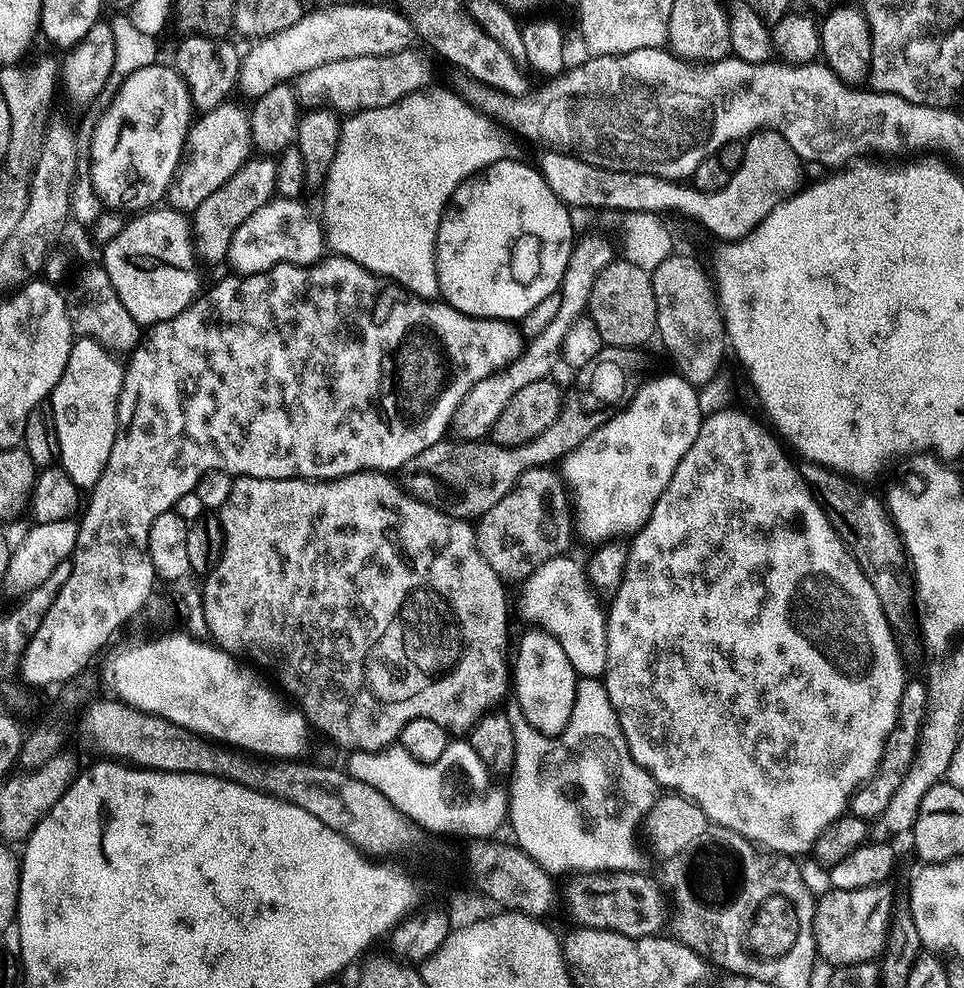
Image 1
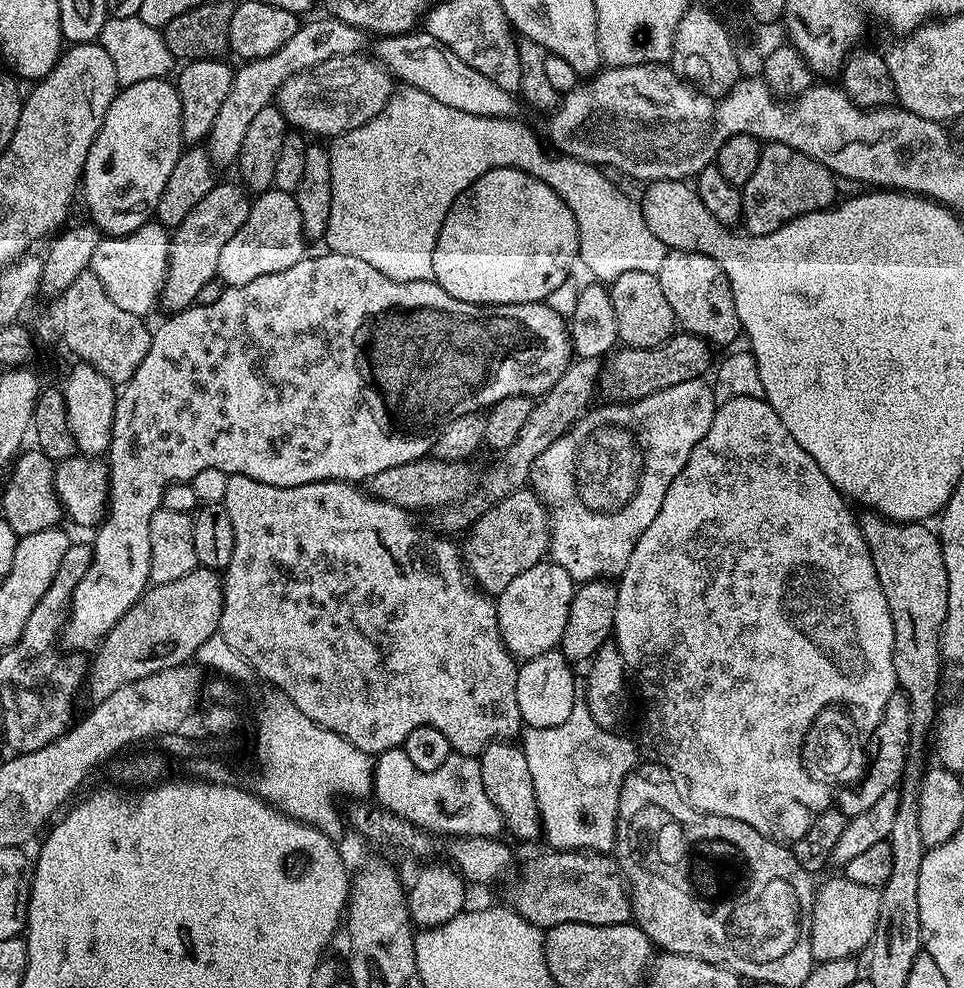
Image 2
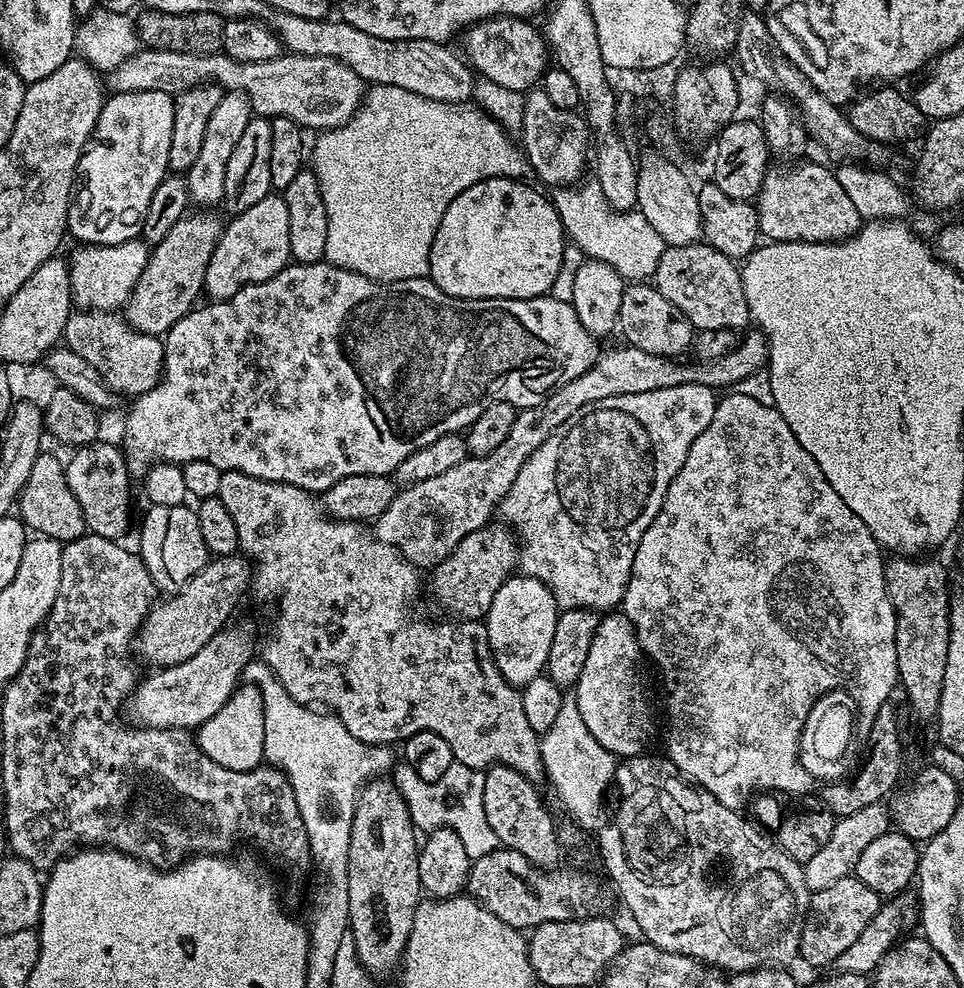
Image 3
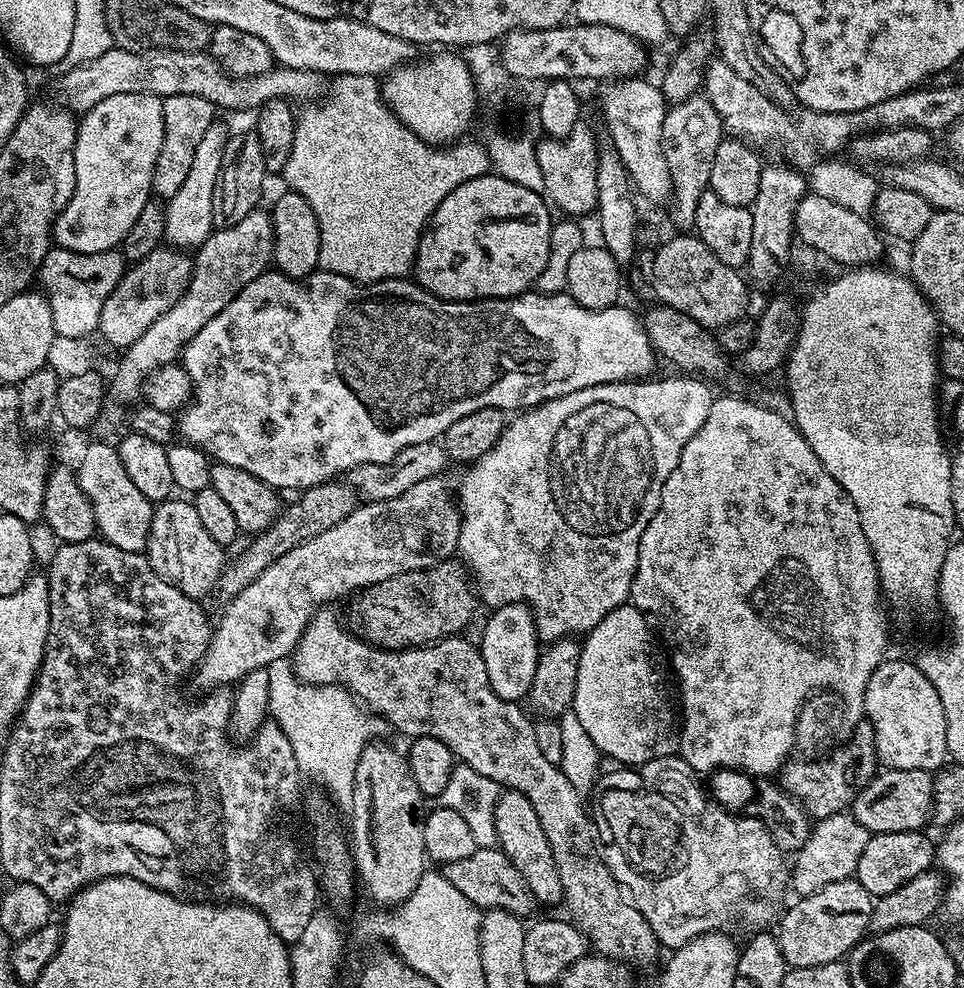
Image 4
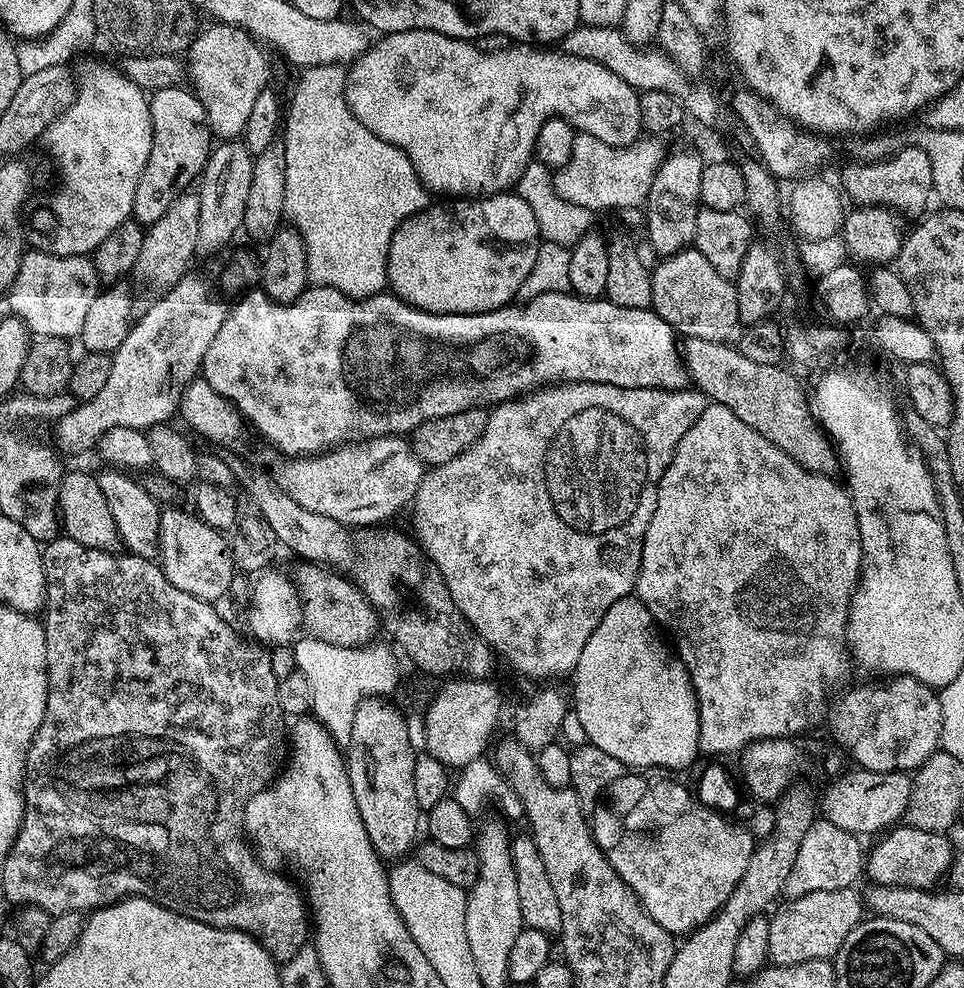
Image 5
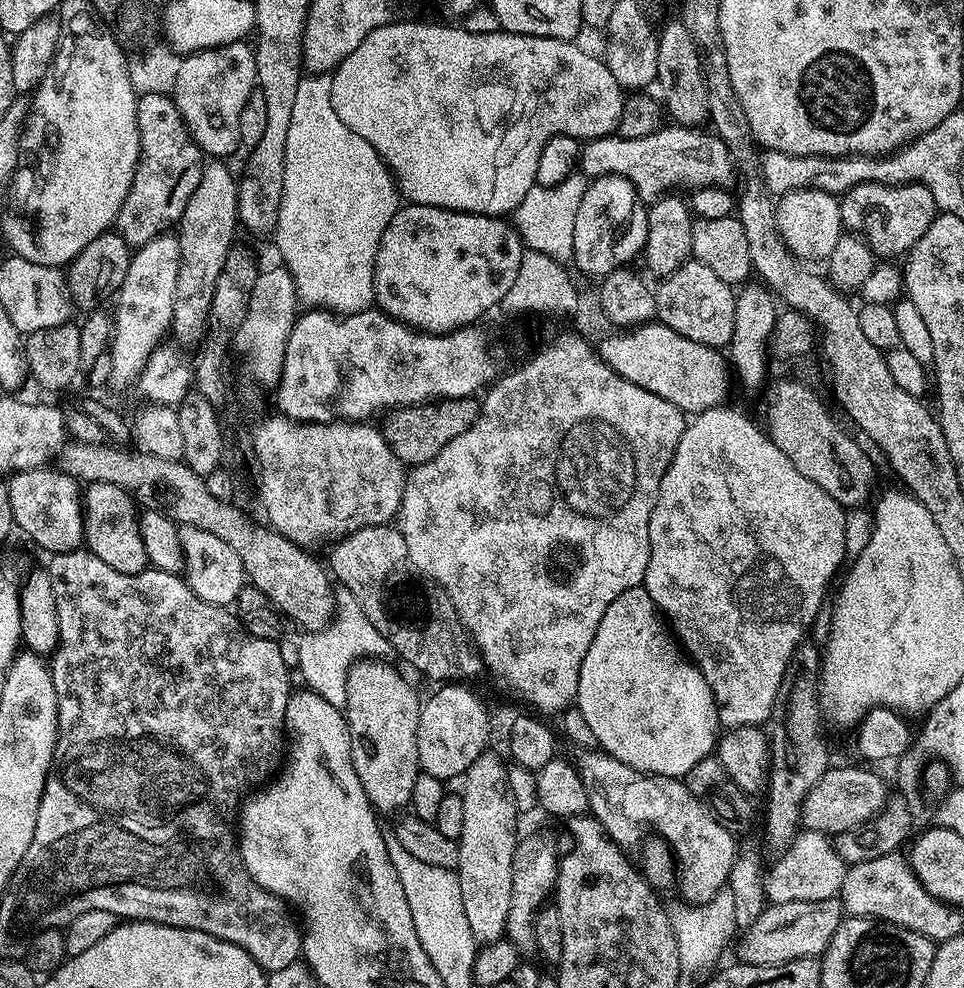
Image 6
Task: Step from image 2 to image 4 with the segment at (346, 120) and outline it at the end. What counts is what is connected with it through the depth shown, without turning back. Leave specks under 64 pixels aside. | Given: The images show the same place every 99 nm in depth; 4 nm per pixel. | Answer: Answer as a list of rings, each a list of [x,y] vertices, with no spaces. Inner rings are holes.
[[[115,46],[106,50],[102,58],[94,58],[94,62],[64,73],[59,77],[58,84],[61,94],[68,96],[67,107],[80,114],[90,111],[106,98],[114,98],[114,94],[150,94],[161,98],[174,94],[194,94],[198,98],[206,98],[220,110],[224,108],[255,110],[271,100],[316,102],[326,92],[326,77],[322,72],[273,66],[266,74],[232,76],[207,51],[131,52]]]

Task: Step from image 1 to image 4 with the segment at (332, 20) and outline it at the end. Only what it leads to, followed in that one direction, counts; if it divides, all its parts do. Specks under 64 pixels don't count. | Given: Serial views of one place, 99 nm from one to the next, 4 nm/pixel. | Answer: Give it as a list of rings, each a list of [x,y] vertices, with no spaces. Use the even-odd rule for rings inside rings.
[[[214,122],[210,130],[202,138],[197,152],[194,154],[194,163],[190,165],[190,171],[186,173],[178,194],[174,194],[166,201],[164,208],[165,230],[164,240],[173,248],[181,250],[195,250],[206,242],[214,229],[214,194],[220,181],[222,170],[222,158],[226,154],[226,142],[230,135],[230,129],[221,122]]]

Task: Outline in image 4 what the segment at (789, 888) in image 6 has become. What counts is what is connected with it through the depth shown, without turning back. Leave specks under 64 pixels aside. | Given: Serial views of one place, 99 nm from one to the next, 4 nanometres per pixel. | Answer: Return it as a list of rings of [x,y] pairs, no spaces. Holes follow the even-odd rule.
[[[848,812],[830,814],[830,818],[815,821],[810,838],[795,853],[790,864],[790,888],[797,897],[812,896],[818,890],[834,882],[855,877],[858,858],[866,850],[869,832],[862,822],[855,820]]]

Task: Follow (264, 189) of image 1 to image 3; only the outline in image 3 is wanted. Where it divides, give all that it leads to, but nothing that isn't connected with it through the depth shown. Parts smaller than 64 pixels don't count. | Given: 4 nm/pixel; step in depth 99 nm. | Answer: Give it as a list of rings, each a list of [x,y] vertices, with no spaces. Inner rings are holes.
[[[189,211],[180,221],[175,222],[170,232],[149,251],[146,270],[142,270],[142,278],[138,278],[128,303],[122,309],[130,326],[134,326],[142,334],[163,337],[164,333],[174,326],[174,322],[192,311],[199,301],[196,299],[204,292],[210,254],[214,254],[214,246],[218,246],[218,238],[224,233],[225,221],[220,220],[221,213],[217,212]]]

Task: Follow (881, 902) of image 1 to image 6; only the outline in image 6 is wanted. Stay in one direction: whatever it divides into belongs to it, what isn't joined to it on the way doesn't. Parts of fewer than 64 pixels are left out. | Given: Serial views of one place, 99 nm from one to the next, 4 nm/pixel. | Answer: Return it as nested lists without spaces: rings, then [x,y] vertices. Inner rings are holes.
[[[836,898],[818,902],[769,903],[758,916],[758,922],[745,929],[745,937],[740,942],[739,959],[746,964],[770,966],[788,964],[803,956],[823,957],[830,938],[834,938],[838,926],[845,918],[844,906]]]

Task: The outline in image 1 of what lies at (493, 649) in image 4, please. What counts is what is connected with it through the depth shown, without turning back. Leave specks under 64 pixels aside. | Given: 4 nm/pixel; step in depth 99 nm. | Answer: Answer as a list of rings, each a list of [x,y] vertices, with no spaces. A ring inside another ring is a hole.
[[[566,554],[555,556],[549,562],[544,562],[534,570],[534,574],[521,583],[522,592],[518,598],[518,612],[528,626],[539,628],[563,644],[573,668],[579,677],[603,677],[606,669],[606,628],[607,617],[603,607],[596,602],[597,597],[588,582],[585,567]]]

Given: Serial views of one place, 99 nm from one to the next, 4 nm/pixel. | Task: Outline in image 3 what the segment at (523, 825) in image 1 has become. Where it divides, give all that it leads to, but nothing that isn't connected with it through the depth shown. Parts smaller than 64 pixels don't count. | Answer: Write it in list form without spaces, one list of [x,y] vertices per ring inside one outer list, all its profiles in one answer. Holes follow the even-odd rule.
[[[576,699],[562,700],[558,718],[540,737],[540,749],[547,783],[552,783],[552,788],[568,815],[567,819],[581,829],[595,829],[601,823],[602,813],[606,808],[604,795],[607,794],[608,787],[613,787],[616,778],[618,758],[613,752],[606,750],[606,746],[602,746],[602,742],[594,738],[594,734],[590,734],[590,729],[586,727],[586,721],[578,710]]]

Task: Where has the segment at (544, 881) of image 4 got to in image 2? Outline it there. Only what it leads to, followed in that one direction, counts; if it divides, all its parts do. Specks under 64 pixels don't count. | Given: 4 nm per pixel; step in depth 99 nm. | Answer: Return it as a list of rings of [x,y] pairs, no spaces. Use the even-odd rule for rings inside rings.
[[[495,740],[486,746],[478,757],[482,786],[486,786],[486,798],[494,802],[503,827],[516,840],[540,840],[540,811],[538,798],[534,794],[534,778],[530,778],[530,765],[526,763],[526,754],[519,743],[507,740]]]

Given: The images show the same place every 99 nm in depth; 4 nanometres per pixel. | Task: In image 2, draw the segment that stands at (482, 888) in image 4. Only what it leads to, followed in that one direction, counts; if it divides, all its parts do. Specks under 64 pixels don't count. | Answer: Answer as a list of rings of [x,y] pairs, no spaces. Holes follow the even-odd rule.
[[[548,850],[545,856],[532,860],[524,868],[516,889],[512,892],[511,907],[534,926],[547,930],[559,924],[626,924],[633,919],[632,893],[619,864],[608,854],[589,854],[584,850]]]

